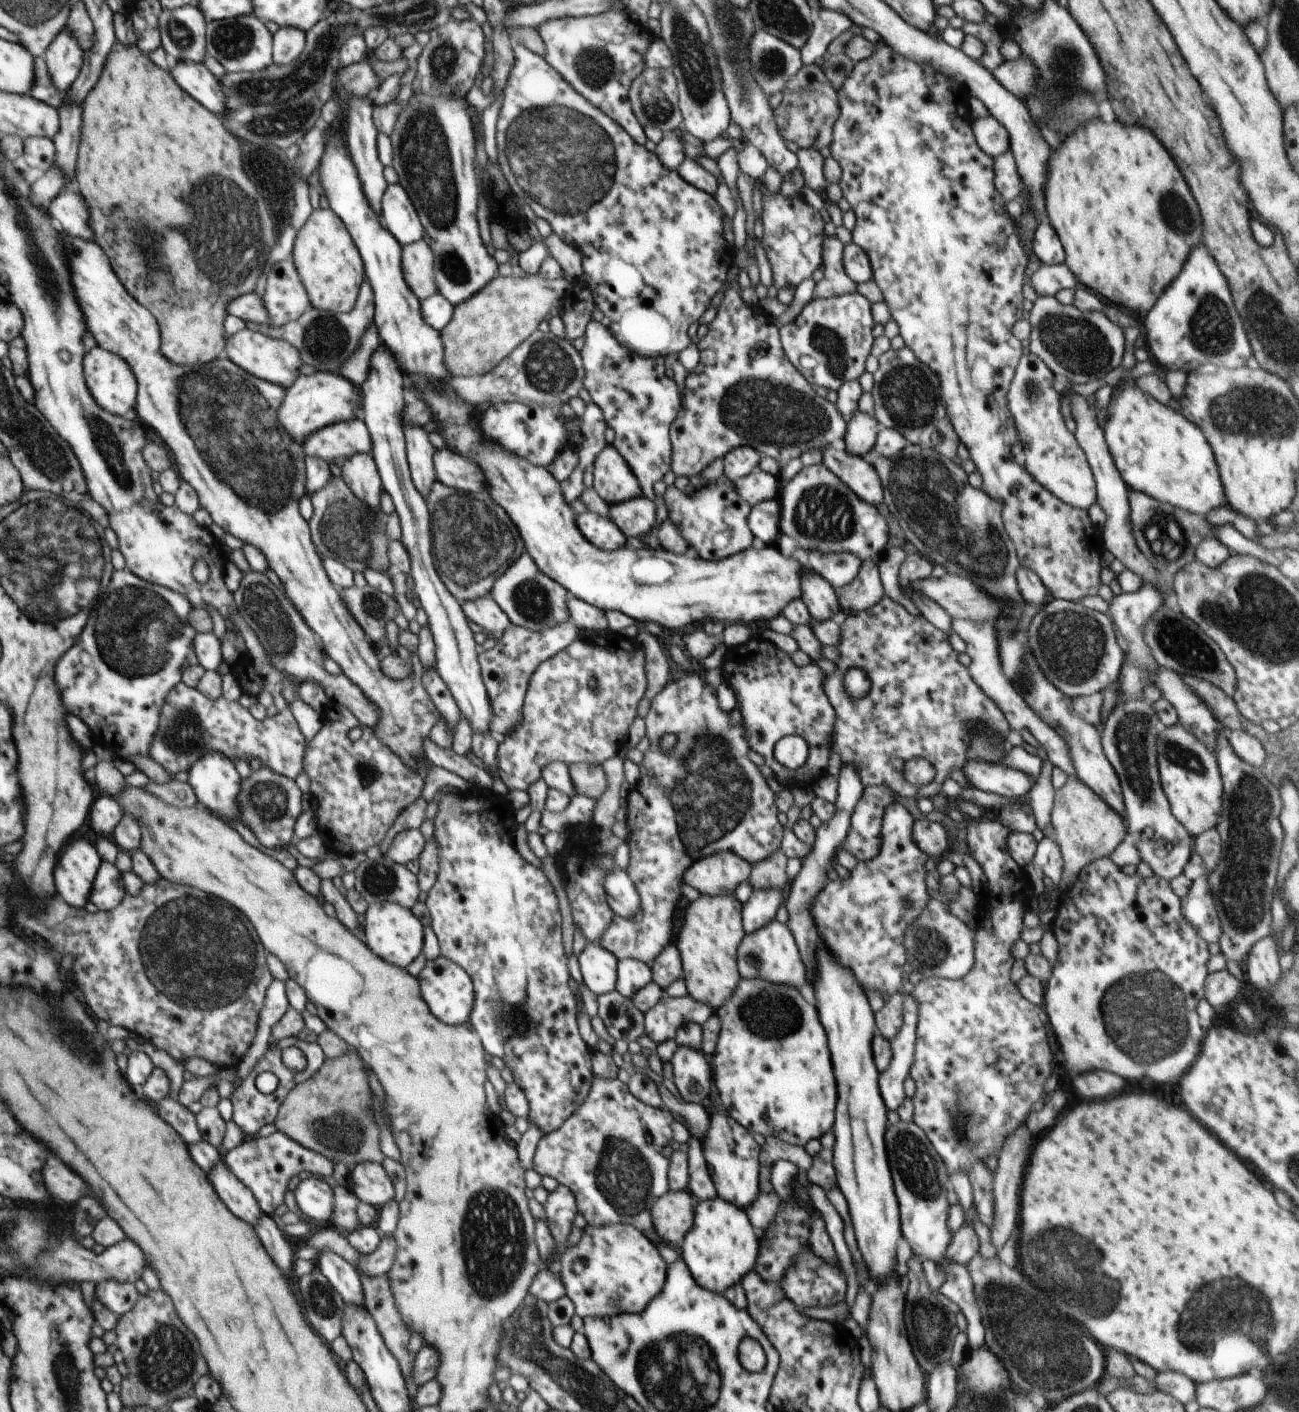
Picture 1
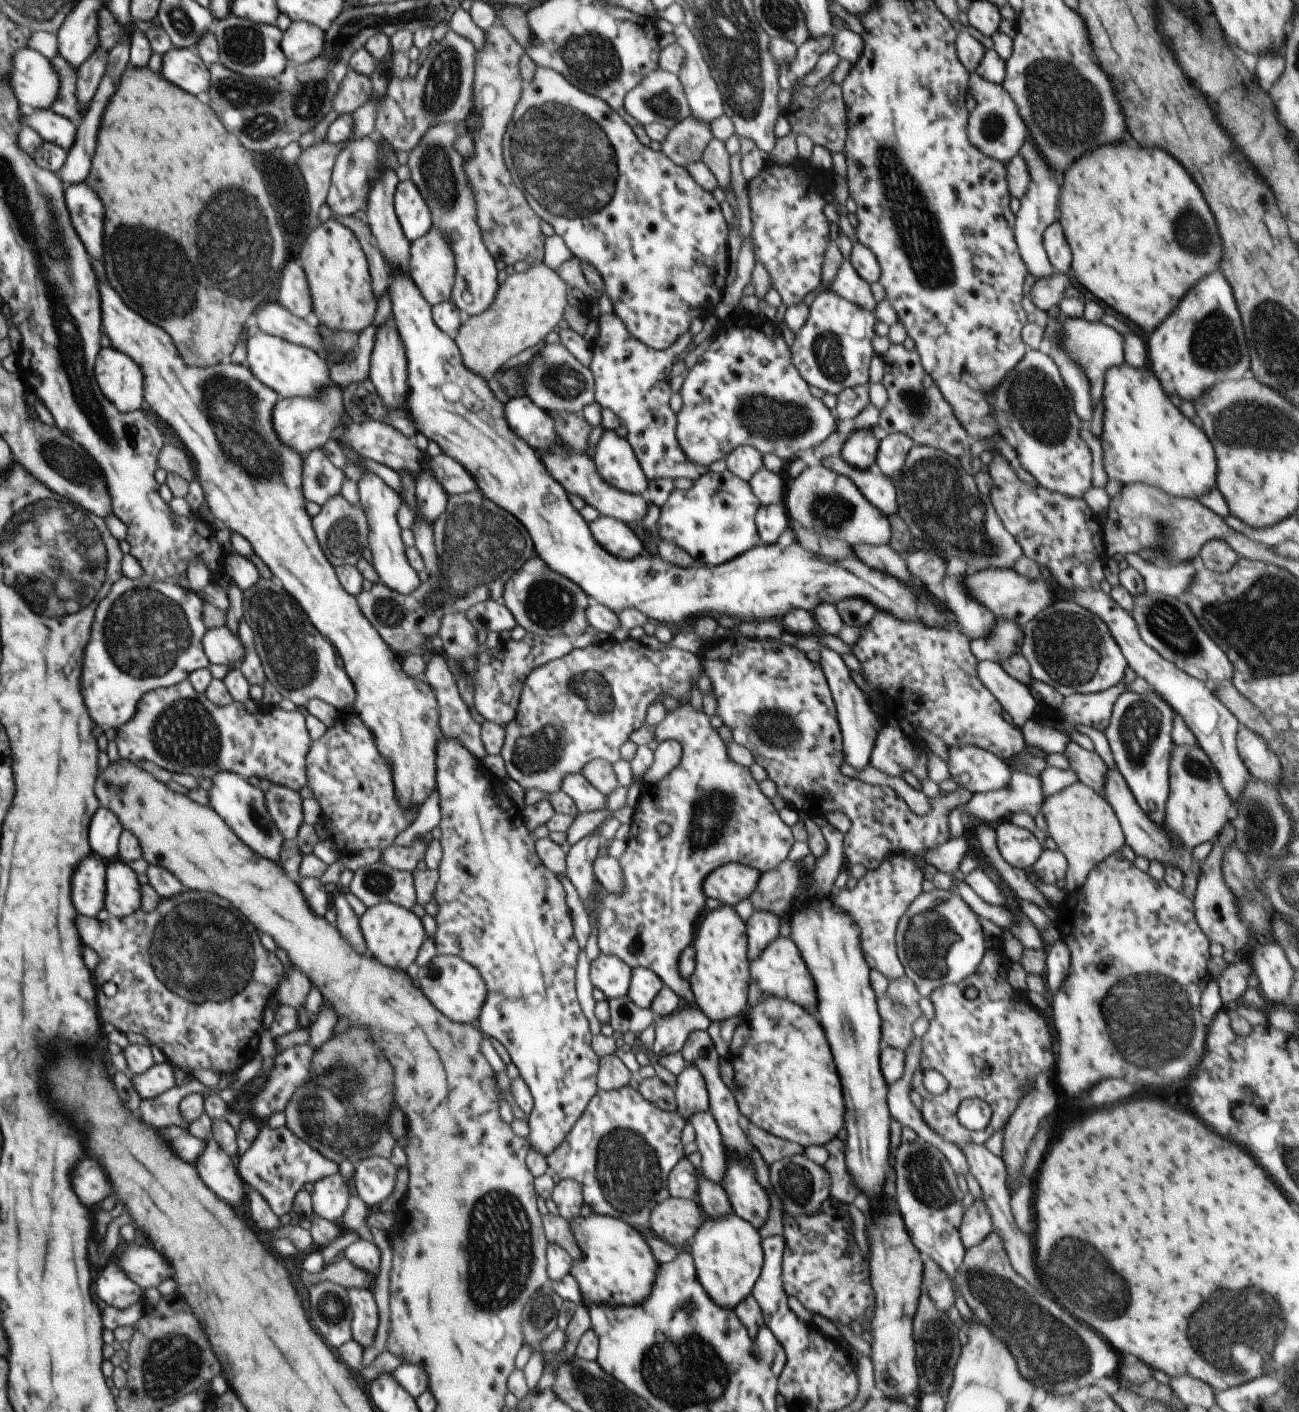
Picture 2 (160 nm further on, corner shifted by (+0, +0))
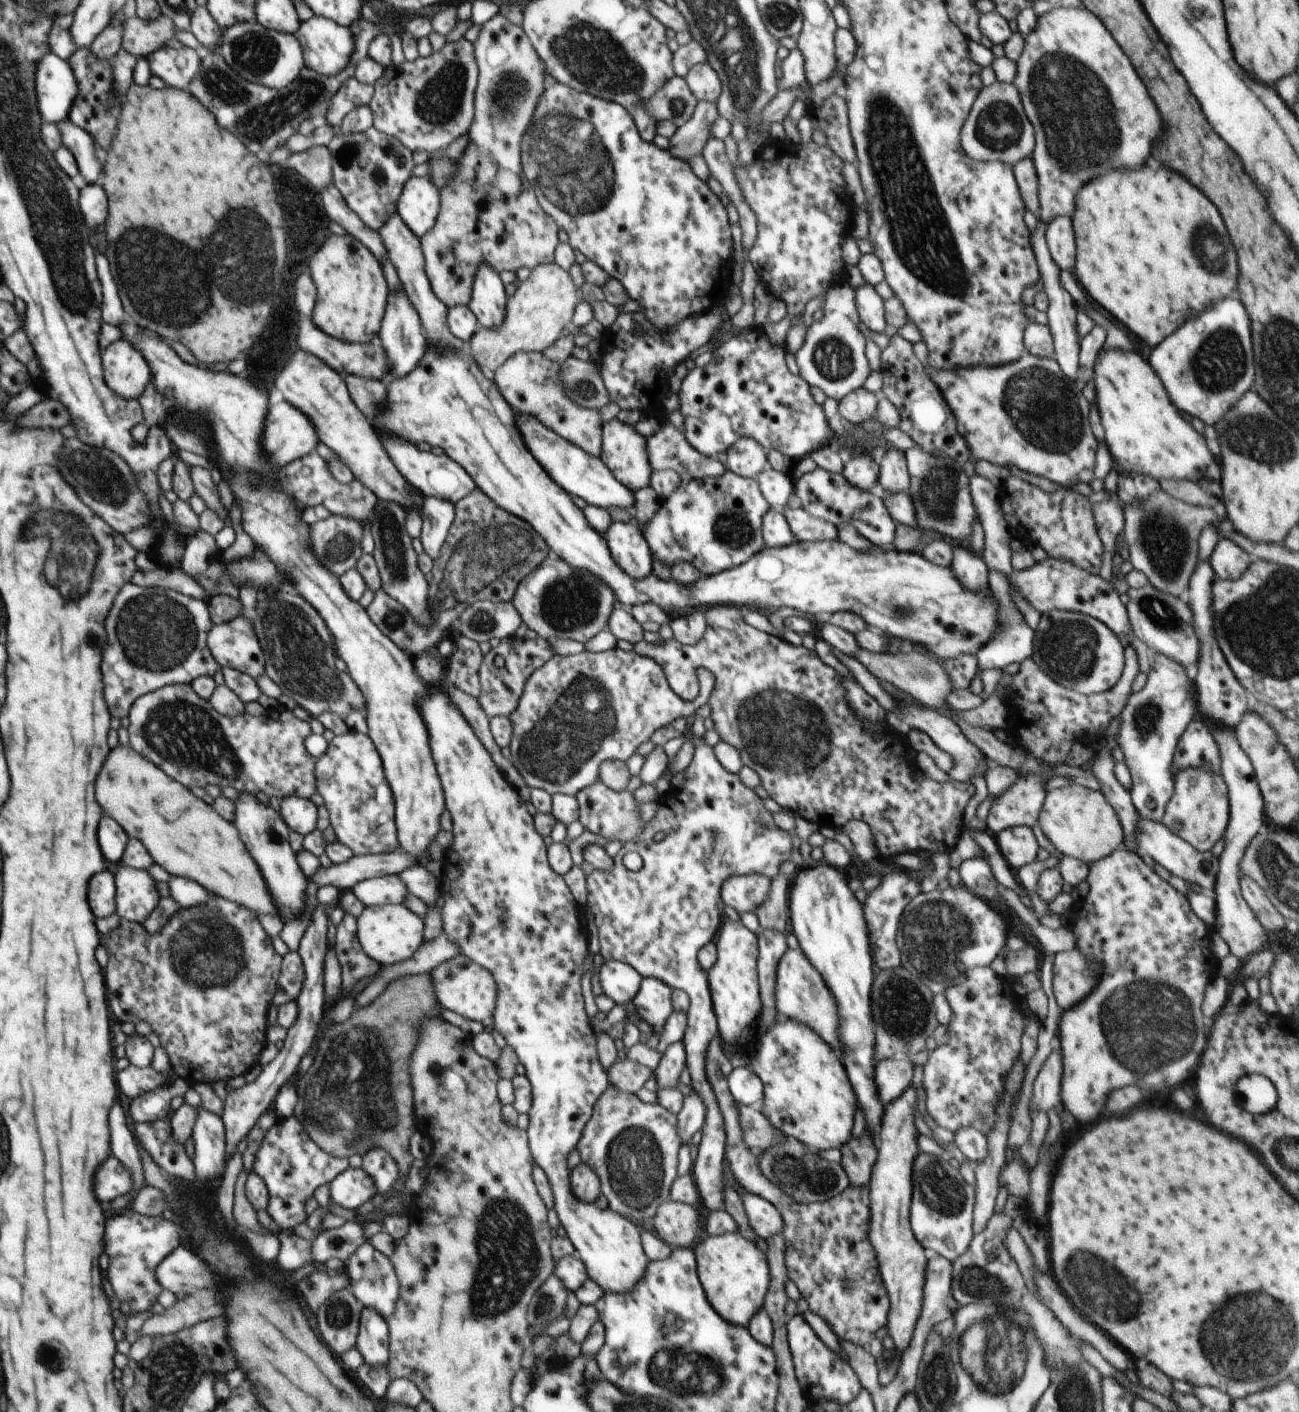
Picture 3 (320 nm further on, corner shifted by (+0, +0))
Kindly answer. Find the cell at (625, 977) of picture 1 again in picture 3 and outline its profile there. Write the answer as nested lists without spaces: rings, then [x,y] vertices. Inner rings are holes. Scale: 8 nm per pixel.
[[[642,978],[638,994],[634,996],[633,1004],[636,1012],[653,1029],[662,1035],[668,1016],[675,1012],[672,1008],[672,989],[656,978]]]

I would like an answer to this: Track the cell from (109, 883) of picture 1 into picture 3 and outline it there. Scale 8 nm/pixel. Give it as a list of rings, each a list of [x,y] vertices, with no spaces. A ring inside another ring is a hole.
[[[125,865],[114,874],[116,884],[116,914],[126,921],[143,924],[161,898],[156,880],[146,870]]]

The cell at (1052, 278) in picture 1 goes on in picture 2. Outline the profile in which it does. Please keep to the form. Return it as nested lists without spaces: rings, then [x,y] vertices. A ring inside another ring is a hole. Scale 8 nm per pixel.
[[[1052,272],[1050,278],[1036,279],[1030,289],[1030,296],[1036,308],[1048,312],[1050,308],[1059,306],[1064,299],[1064,292],[1072,284],[1066,274]]]

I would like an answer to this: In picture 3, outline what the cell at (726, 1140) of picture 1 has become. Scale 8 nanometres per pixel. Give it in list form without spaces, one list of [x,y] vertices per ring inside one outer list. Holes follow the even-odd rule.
[[[747,1191],[742,1192],[740,1198],[743,1201],[748,1224],[757,1236],[766,1241],[770,1236],[783,1232],[784,1224],[780,1212],[766,1198]]]

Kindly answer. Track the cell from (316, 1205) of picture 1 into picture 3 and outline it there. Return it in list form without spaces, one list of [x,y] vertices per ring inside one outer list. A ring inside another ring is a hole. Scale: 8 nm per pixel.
[[[348,1168],[330,1182],[330,1200],[346,1210],[357,1210],[376,1195],[374,1180],[361,1168]]]

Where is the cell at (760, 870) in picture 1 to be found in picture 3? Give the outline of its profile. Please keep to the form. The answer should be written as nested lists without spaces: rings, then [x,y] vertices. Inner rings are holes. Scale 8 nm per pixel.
[[[782,873],[771,880],[768,898],[755,911],[761,929],[776,930],[784,935],[788,934],[790,881],[791,878]]]

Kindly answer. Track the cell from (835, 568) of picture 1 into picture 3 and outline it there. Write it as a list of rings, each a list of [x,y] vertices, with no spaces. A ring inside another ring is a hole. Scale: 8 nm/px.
[[[794,493],[781,510],[798,541],[832,541],[839,538],[838,530],[834,525],[806,513]]]

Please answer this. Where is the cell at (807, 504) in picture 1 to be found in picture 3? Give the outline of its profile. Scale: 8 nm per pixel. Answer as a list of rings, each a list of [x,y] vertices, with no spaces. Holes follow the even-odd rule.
[[[817,467],[812,472],[800,476],[798,482],[795,483],[794,494],[800,500],[803,510],[810,516],[822,518],[835,527],[840,524],[845,530],[853,530],[870,540],[876,548],[890,547],[894,541],[896,523],[888,514],[882,499],[877,498],[868,490],[860,490],[852,486],[842,474]]]

